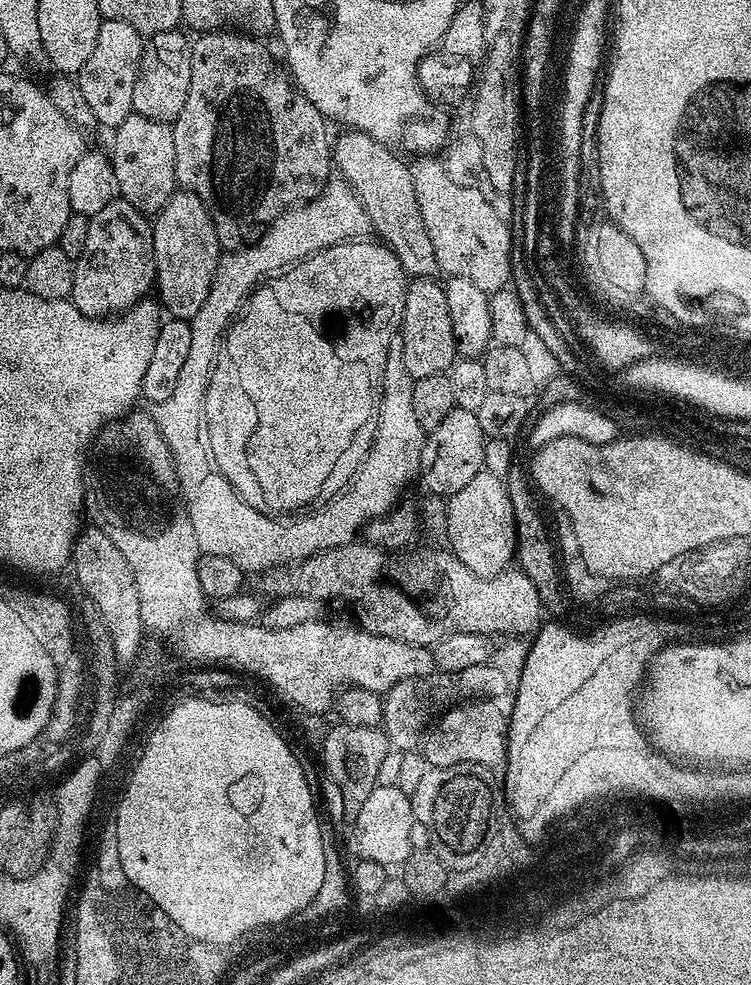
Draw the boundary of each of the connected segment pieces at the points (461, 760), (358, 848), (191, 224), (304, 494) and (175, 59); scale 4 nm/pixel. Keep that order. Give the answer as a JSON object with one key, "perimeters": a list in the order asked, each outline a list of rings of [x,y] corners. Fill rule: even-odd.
{"perimeters":[[[[491,700],[468,702],[452,708],[436,724],[432,733],[427,733],[422,751],[433,768],[445,768],[455,764],[480,764],[492,770],[508,759],[508,725],[506,712],[499,703]]],[[[384,782],[376,787],[370,798],[366,798],[362,810],[358,810],[358,814],[351,821],[352,852],[356,860],[369,860],[385,866],[399,866],[406,862],[406,858],[410,858],[414,850],[410,842],[410,826],[414,819],[412,798],[401,788],[388,784]]],[[[177,190],[172,193],[172,197],[166,202],[164,209],[155,213],[152,237],[154,238],[154,258],[156,259],[154,288],[157,293],[160,291],[159,303],[169,317],[191,321],[192,317],[198,314],[198,310],[202,310],[202,302],[206,302],[206,294],[210,294],[212,279],[216,277],[216,268],[220,265],[222,249],[216,237],[214,222],[204,203],[193,192]]],[[[357,238],[329,248],[321,248],[312,256],[298,261],[291,268],[261,283],[248,297],[246,307],[233,319],[228,331],[224,333],[220,350],[216,354],[216,366],[212,370],[204,399],[204,430],[212,463],[253,510],[261,512],[263,516],[284,518],[289,514],[299,513],[296,512],[299,508],[311,509],[321,502],[331,501],[352,483],[352,477],[360,469],[360,463],[364,460],[376,433],[376,423],[380,417],[380,395],[384,392],[384,367],[386,358],[393,351],[394,341],[404,317],[407,289],[408,280],[404,267],[387,244],[372,238]]],[[[180,30],[155,32],[147,37],[138,66],[138,78],[134,82],[132,111],[135,115],[171,122],[178,118],[178,114],[182,114],[182,106],[186,106],[186,94],[190,90],[192,61],[192,40],[182,33]]]]}

